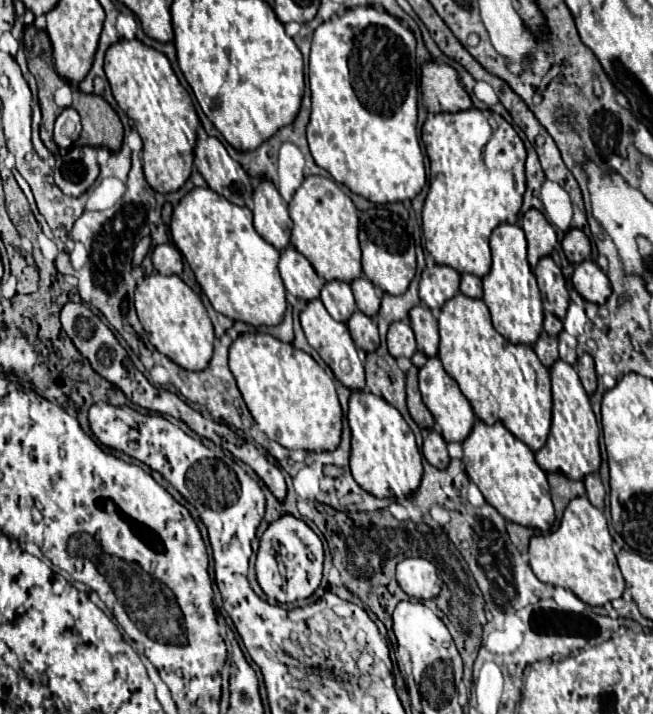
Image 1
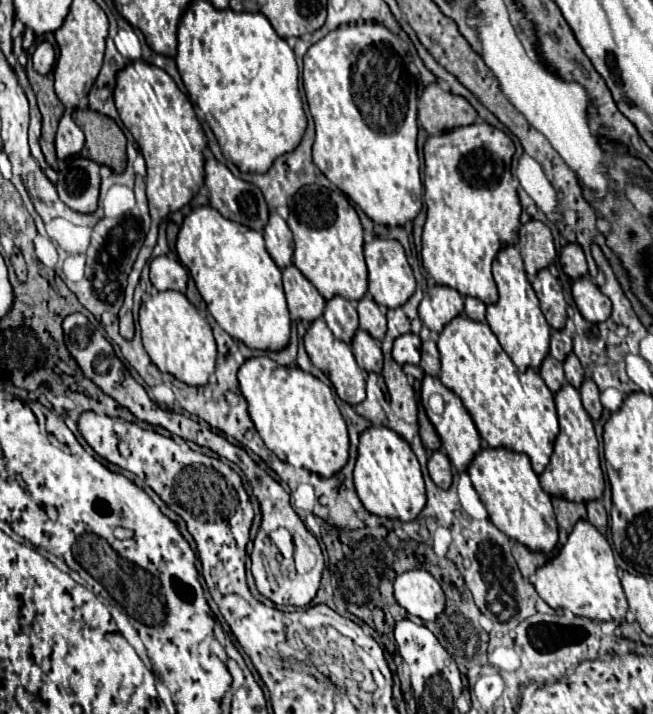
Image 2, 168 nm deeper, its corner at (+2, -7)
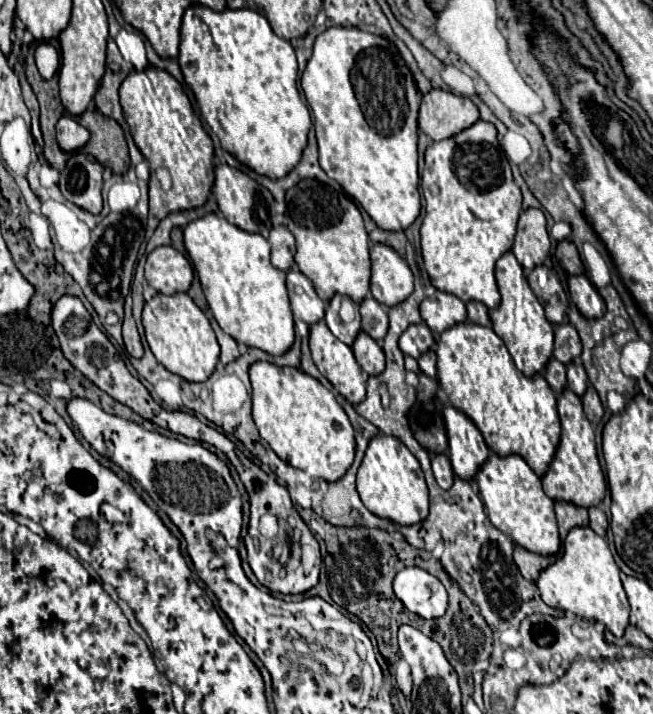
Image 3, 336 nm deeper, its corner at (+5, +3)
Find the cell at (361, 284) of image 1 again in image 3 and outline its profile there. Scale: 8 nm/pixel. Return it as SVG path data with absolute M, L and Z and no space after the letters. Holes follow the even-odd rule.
M371 294L365 296L361 302L361 328L367 332L373 340L383 340L387 334L387 308L379 304Z

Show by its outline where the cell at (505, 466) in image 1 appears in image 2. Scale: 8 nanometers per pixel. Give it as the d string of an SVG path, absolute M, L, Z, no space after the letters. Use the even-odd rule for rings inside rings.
M486 448L470 464L468 476L484 502L492 524L508 538L524 544L532 552L552 552L558 544L558 526L550 496L542 490L536 472L526 454L510 452L506 448Z

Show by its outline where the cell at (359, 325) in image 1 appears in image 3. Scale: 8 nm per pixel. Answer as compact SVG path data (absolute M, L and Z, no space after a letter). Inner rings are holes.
M359 332L355 344L351 346L355 360L359 362L359 366L369 374L369 376L377 376L385 370L385 354L381 350L381 346L365 332Z

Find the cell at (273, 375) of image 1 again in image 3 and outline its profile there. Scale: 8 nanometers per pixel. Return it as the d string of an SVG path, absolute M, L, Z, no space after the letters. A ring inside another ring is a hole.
M255 362L249 368L253 386L253 420L261 438L287 464L327 482L339 480L353 462L355 438L351 422L335 396L299 368Z

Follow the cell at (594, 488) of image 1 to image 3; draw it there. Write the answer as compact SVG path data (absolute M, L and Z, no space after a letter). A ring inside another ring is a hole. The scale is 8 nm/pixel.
M591 506L591 508L589 508L589 520L591 520L589 526L591 526L599 536L605 538L605 532L607 532L607 516L605 516L605 512L603 512L601 508L597 508L597 506Z

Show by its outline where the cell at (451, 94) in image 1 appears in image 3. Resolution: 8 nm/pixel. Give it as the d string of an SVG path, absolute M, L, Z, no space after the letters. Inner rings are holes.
M429 90L419 108L419 128L431 140L443 140L469 128L479 120L477 106L463 96L447 90Z

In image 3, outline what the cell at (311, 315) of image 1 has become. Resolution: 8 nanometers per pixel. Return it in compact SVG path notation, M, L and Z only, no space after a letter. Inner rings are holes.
M319 320L317 324L311 326L309 330L309 350L311 350L311 356L313 356L313 362L317 364L317 368L321 370L321 374L325 374L325 378L333 384L333 388L343 396L347 398L353 406L359 404L363 398L366 397L366 382L368 375L359 368L351 348L347 344L343 344L341 340L337 340L327 324L323 320Z

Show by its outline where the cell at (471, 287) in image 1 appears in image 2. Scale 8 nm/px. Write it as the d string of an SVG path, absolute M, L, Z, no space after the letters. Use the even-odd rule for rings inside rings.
M464 298L466 304L466 316L476 322L486 322L486 304L478 298Z

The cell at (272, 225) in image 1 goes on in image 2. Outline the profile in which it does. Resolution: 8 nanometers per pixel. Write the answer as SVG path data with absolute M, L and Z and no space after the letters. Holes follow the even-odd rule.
M270 212L270 222L264 230L264 240L266 240L266 250L272 256L274 264L282 270L292 264L292 254L294 254L294 240L288 224L276 214Z

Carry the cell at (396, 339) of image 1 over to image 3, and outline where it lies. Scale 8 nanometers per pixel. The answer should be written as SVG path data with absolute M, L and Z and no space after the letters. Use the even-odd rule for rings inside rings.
M411 324L411 326L401 334L401 338L399 338L399 348L401 348L403 354L407 354L407 350L413 352L409 346L415 346L415 350L417 350L419 354L423 354L423 352L427 352L427 350L431 348L431 344L433 344L431 330L425 328L423 324Z

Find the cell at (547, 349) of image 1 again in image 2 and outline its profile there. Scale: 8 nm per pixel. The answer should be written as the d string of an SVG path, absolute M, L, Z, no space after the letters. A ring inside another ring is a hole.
M548 356L542 366L540 366L540 376L544 378L546 386L552 390L552 392L558 392L562 388L562 384L566 382L564 378L564 370L562 370L562 364L556 362L556 358Z

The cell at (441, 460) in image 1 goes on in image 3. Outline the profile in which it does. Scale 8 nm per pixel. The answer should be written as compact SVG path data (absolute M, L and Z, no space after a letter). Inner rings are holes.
M435 454L431 460L431 466L433 466L433 474L435 474L437 484L443 490L449 490L453 484L453 468L451 468L447 454Z

